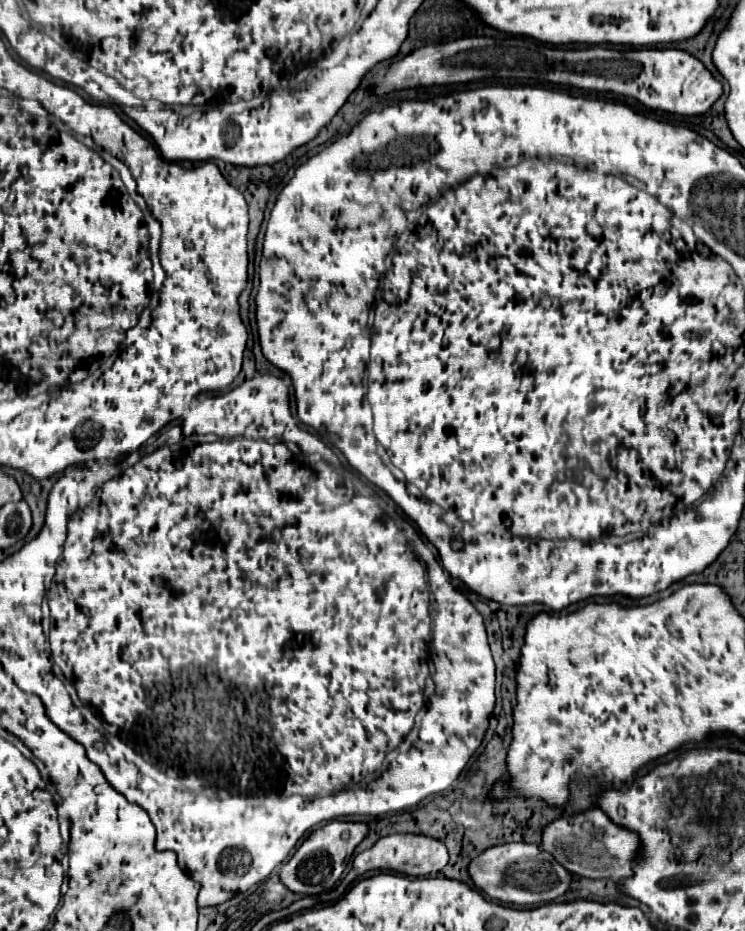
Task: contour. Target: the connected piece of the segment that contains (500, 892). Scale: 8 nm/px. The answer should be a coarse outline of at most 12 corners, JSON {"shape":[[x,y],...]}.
{"shape":[[536,844],[488,848],[470,876],[504,904],[562,896],[572,874]]}

